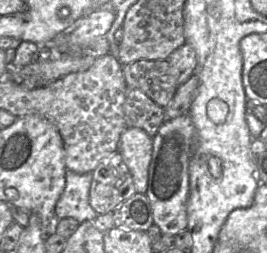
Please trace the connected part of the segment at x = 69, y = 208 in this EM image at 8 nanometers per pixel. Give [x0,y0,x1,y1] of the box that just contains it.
[55,170,98,223]

